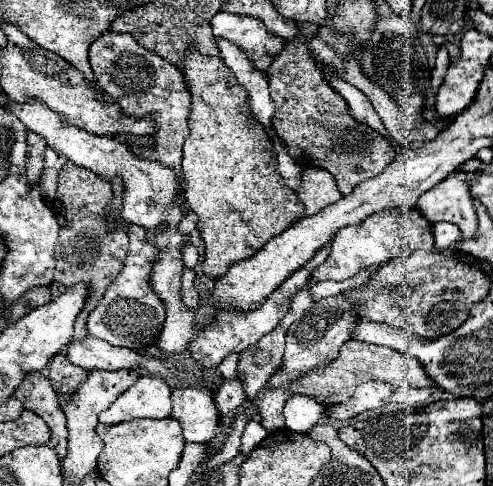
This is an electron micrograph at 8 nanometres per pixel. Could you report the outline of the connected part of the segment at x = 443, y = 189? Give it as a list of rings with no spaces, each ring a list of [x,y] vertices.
[[[450,174],[442,184],[436,184],[430,192],[422,194],[418,200],[418,210],[430,220],[454,222],[464,238],[476,232],[476,212],[470,202],[468,174]]]

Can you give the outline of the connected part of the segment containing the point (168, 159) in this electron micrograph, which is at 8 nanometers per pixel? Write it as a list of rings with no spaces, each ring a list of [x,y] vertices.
[[[106,32],[102,34],[92,46],[90,46],[90,64],[96,76],[98,86],[122,108],[124,116],[132,118],[154,118],[154,134],[150,136],[154,144],[150,148],[142,146],[130,146],[128,150],[142,158],[142,160],[156,160],[164,164],[166,168],[172,168],[176,172],[178,190],[176,190],[176,206],[184,204],[184,172],[182,172],[182,146],[190,136],[188,118],[190,118],[190,92],[184,84],[184,76],[180,70],[156,56],[154,52],[140,46],[134,36],[130,34],[118,34],[118,32]]]

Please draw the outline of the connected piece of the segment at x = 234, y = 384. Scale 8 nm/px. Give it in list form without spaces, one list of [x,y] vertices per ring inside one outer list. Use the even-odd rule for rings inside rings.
[[[238,378],[234,380],[224,380],[224,384],[220,386],[220,390],[216,392],[216,408],[218,408],[218,414],[220,416],[226,416],[226,414],[232,414],[238,406],[244,404],[246,396],[244,396],[244,390],[242,390],[242,382]]]

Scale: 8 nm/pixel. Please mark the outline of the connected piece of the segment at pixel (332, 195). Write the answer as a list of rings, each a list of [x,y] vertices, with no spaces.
[[[304,168],[296,196],[304,204],[306,216],[318,214],[322,208],[338,202],[342,198],[334,178],[324,168]]]

